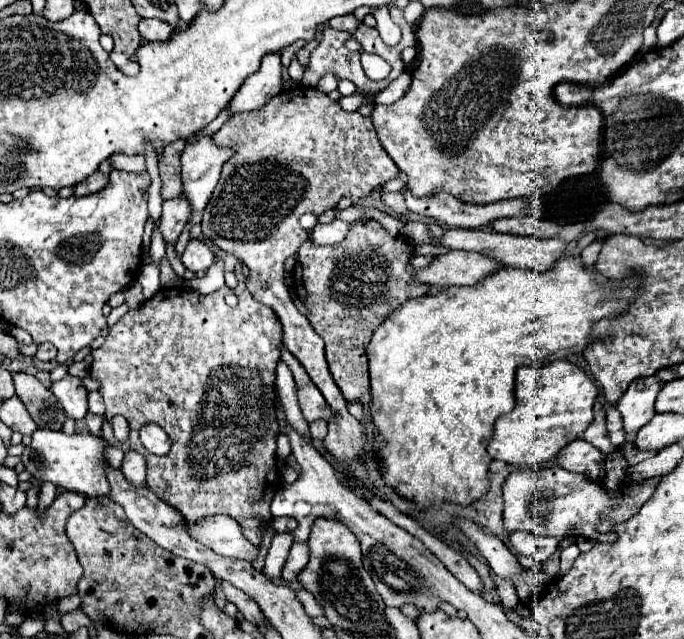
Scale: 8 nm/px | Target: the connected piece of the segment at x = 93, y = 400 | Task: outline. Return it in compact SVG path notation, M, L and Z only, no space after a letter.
M98 392L88 394L88 412L90 414L104 414L104 400Z

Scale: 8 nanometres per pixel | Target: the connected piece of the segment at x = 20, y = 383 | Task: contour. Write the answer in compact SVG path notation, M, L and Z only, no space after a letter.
M12 372L12 380L16 386L16 396L24 402L32 420L40 428L60 430L62 422L66 420L66 414L58 398L54 398L52 390L46 388L36 376L24 372Z

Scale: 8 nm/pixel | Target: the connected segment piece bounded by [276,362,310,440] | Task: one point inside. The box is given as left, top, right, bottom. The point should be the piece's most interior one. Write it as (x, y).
(284, 384)

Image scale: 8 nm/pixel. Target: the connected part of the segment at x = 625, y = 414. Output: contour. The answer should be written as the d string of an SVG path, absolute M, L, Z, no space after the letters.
M656 376L638 378L616 402L616 410L622 414L622 428L626 434L638 432L656 414L654 398L662 382Z

